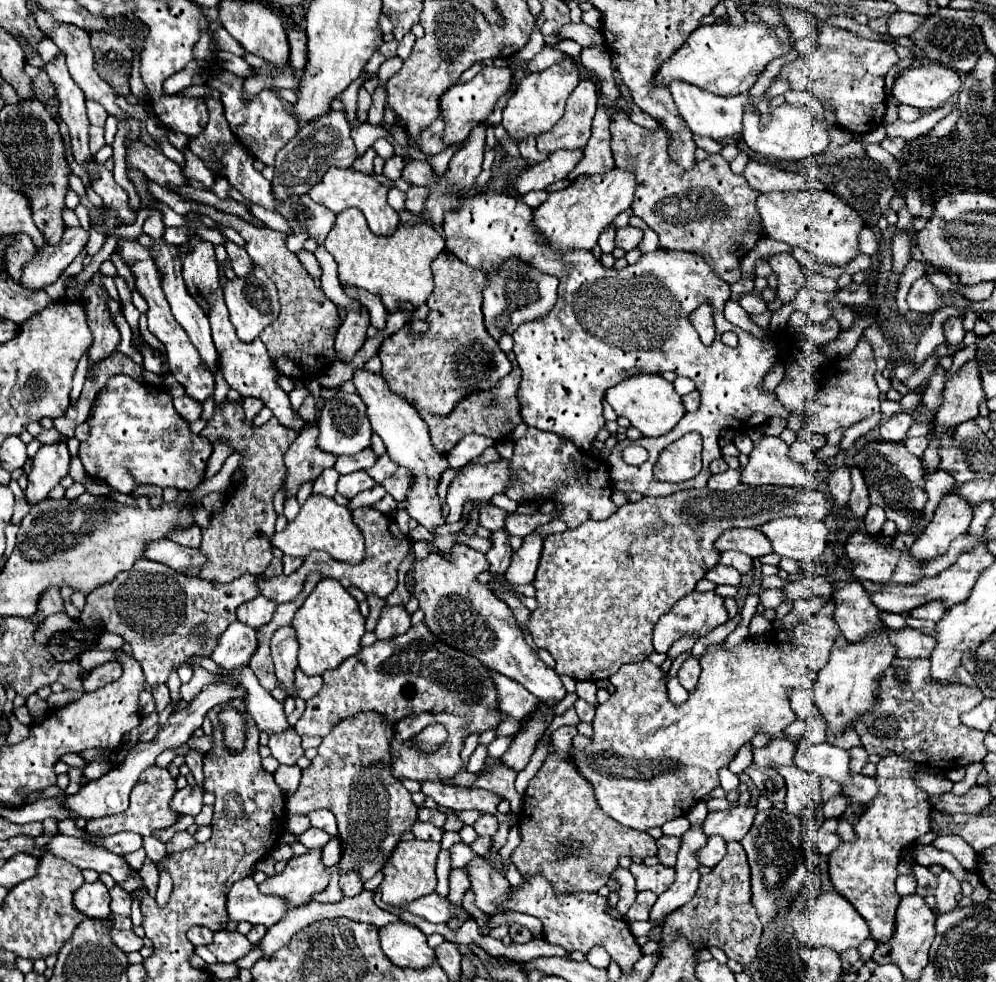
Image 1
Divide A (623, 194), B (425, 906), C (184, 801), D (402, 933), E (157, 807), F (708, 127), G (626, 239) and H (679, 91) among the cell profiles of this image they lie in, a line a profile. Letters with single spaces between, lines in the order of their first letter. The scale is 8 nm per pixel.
A
B
C
D
E
F H
G

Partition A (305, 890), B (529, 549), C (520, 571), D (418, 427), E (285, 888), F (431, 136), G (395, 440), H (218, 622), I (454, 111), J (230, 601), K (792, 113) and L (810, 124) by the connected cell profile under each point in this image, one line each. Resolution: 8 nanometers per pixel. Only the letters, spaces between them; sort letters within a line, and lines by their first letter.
A E
B C
D G
F
H J
I
K L

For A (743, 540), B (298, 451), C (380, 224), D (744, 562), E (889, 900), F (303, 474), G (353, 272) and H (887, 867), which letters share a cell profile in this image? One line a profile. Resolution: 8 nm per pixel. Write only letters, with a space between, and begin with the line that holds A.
A
B F
C
D
E H
G

